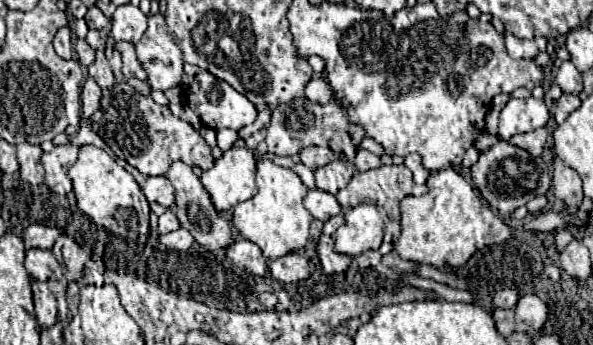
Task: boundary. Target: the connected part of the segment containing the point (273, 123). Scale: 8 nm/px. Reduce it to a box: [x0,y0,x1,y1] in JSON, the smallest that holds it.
[266,96,366,156]

